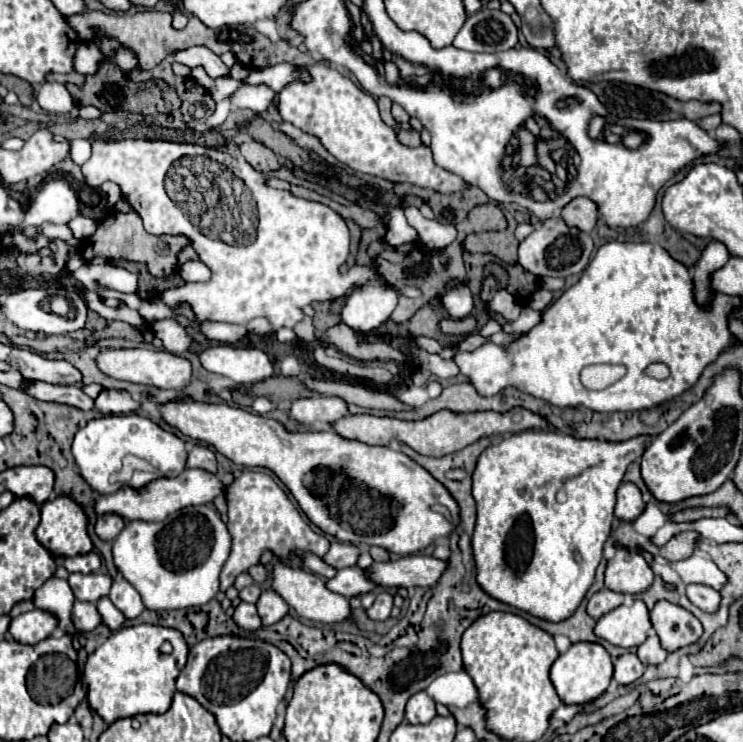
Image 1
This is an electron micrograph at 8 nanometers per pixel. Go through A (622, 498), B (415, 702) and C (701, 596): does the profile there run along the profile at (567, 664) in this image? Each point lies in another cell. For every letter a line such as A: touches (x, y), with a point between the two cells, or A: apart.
A: apart
B: apart
C: apart

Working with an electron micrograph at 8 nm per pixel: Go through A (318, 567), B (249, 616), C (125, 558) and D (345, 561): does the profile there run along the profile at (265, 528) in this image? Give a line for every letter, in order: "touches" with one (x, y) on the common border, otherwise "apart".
A: touches (313, 553)
B: apart
C: touches (227, 556)
D: touches (328, 549)

